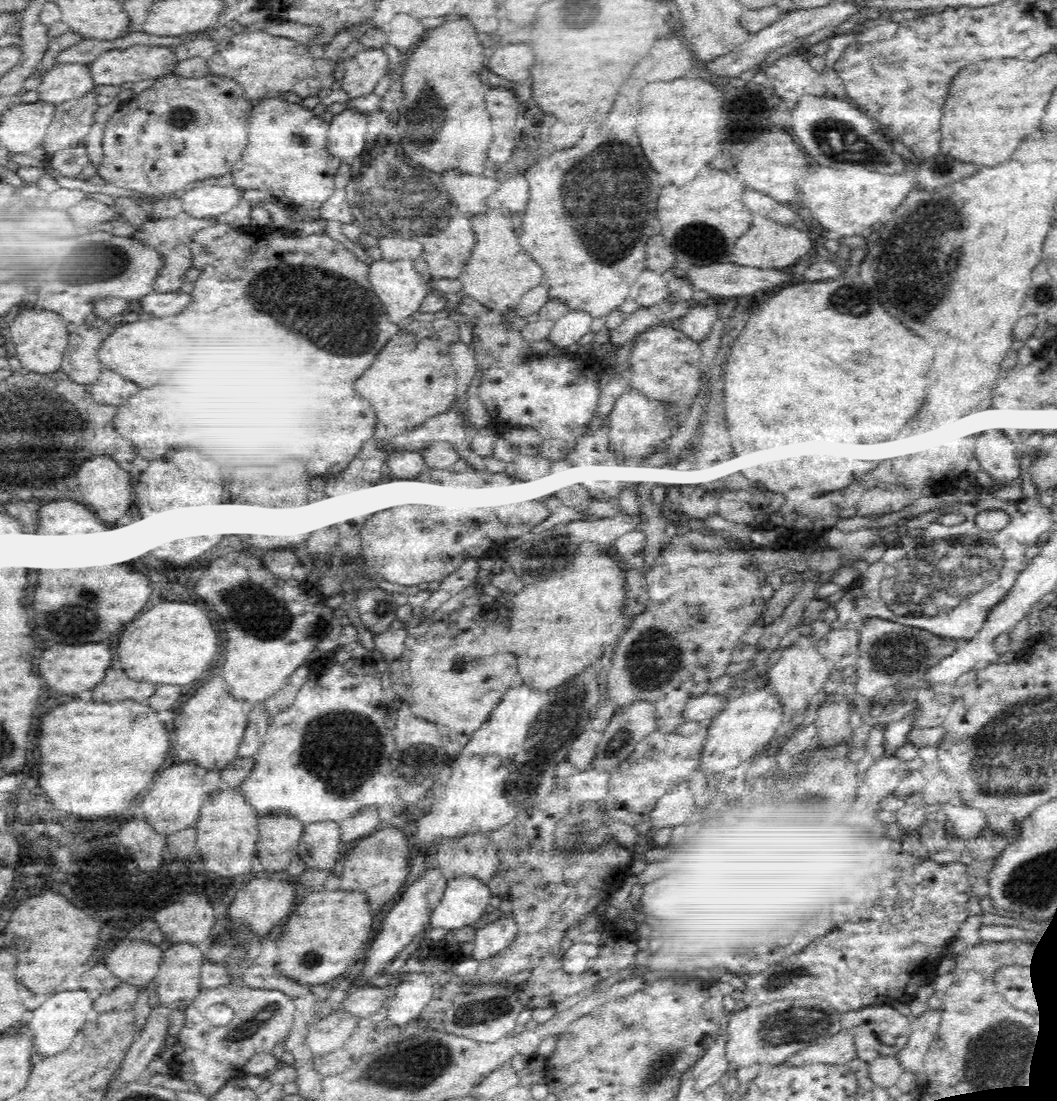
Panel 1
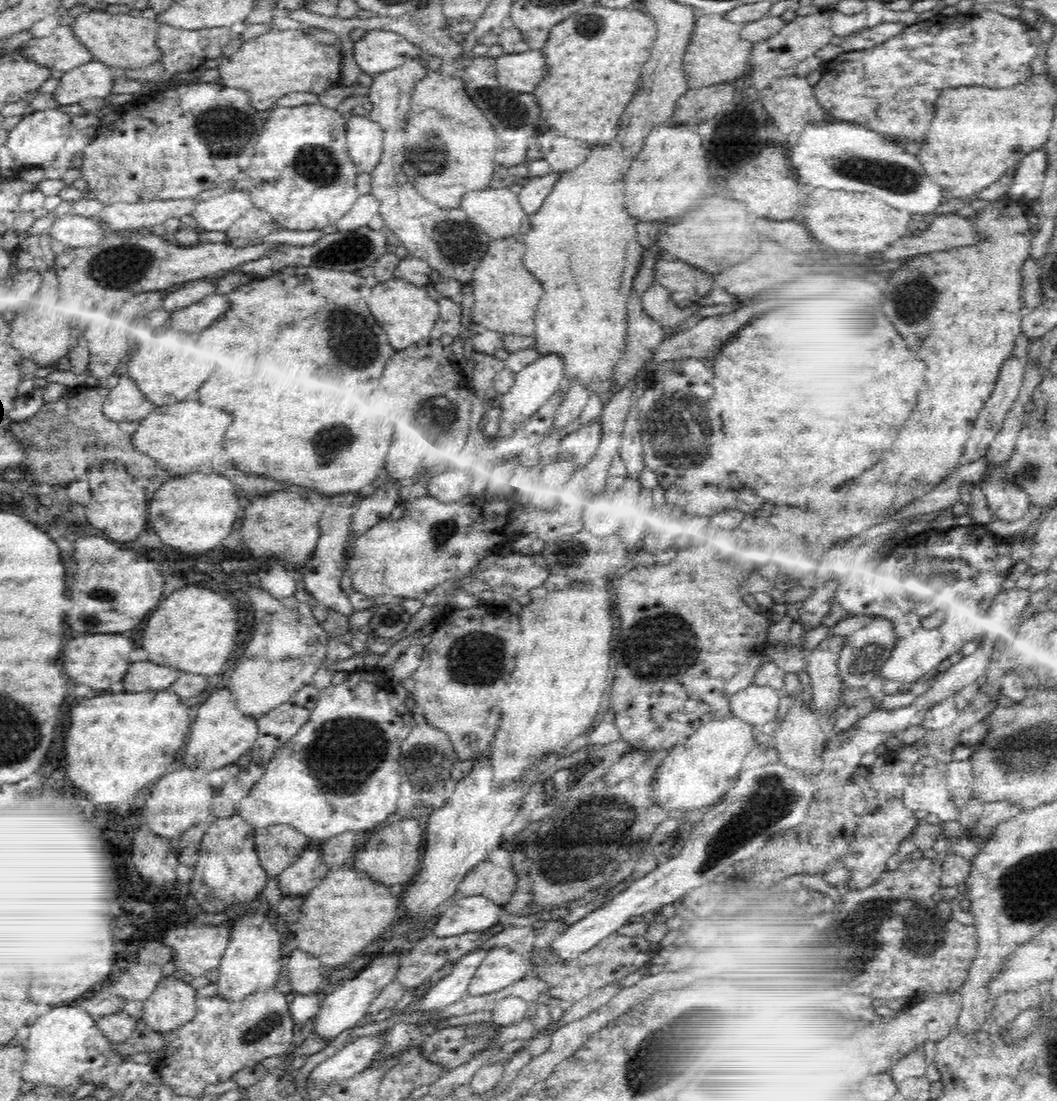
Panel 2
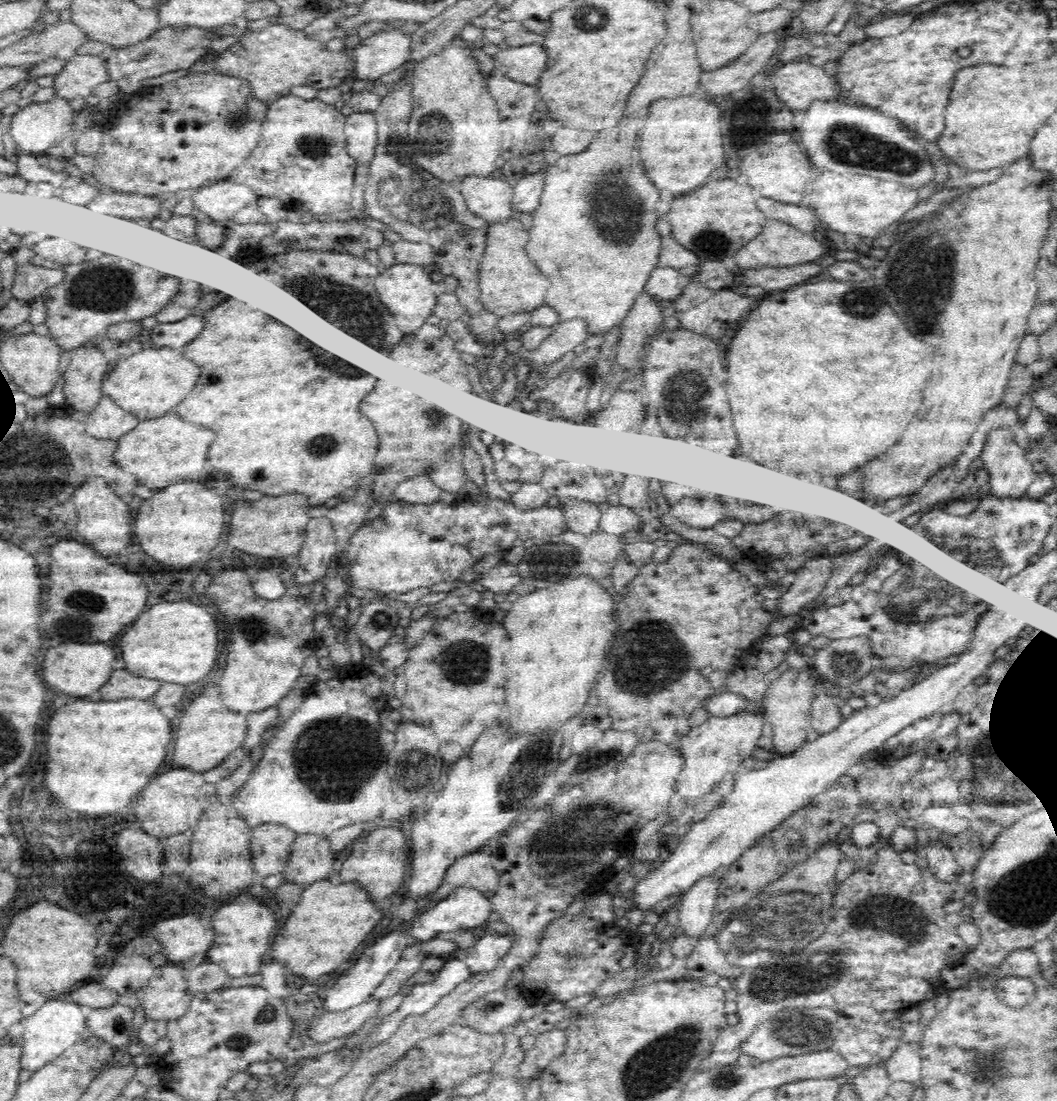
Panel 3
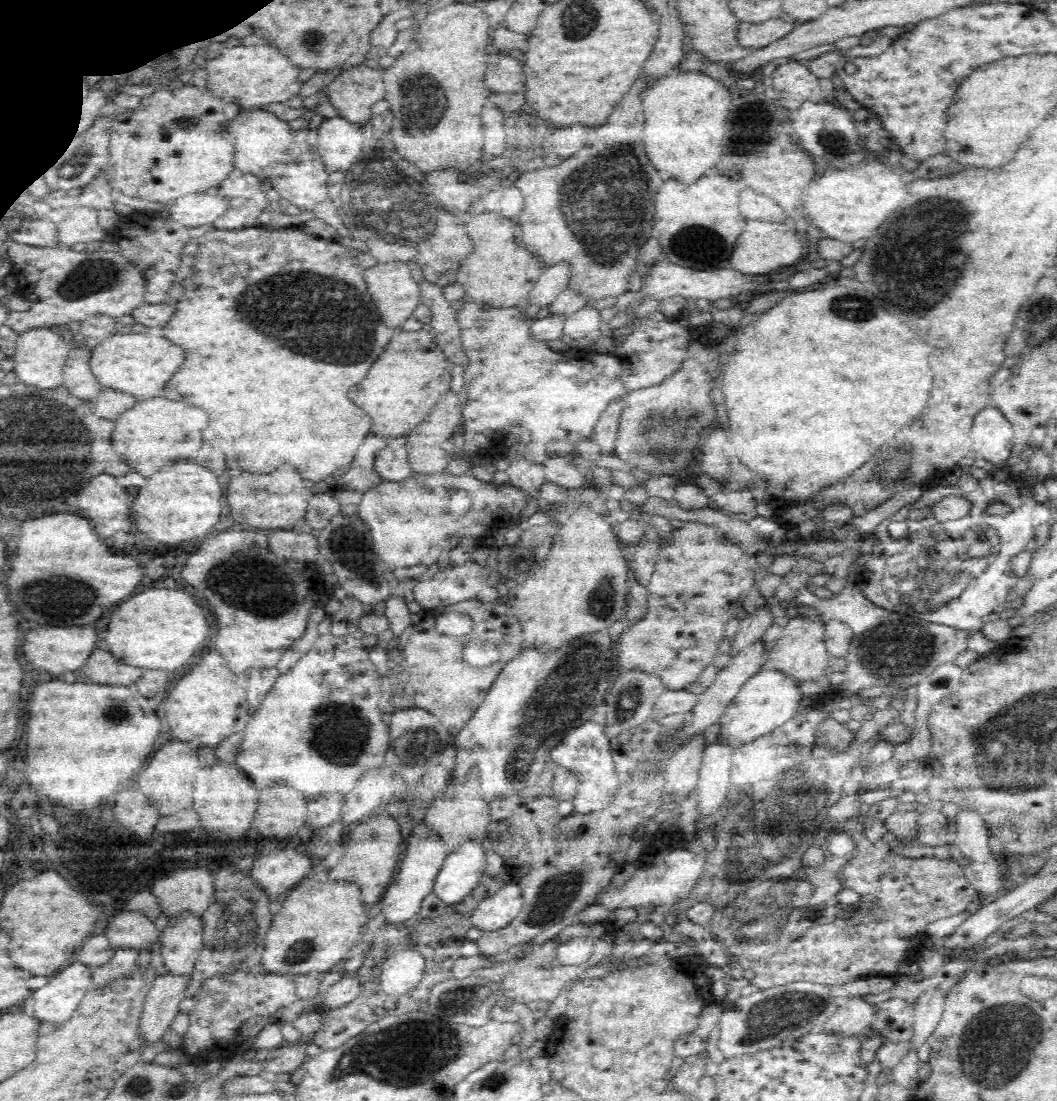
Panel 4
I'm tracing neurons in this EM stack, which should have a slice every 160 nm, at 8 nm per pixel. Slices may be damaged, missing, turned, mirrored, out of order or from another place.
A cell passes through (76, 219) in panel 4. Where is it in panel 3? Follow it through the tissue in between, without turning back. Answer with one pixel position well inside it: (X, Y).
(124, 206)

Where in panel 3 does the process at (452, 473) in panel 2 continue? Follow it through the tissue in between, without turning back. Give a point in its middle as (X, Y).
(419, 490)

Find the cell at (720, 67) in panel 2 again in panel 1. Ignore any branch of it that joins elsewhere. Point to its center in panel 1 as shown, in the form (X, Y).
(711, 14)

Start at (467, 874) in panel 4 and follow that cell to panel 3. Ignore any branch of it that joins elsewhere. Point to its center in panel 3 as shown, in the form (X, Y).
(464, 907)

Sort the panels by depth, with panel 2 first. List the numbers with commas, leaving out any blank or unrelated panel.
2, 3, 1, 4

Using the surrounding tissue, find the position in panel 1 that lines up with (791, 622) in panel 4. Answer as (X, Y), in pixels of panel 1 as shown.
(792, 627)

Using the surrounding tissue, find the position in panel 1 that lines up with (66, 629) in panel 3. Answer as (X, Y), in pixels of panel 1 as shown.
(73, 631)

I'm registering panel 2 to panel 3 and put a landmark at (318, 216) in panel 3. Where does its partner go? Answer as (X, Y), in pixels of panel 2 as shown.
(309, 224)

